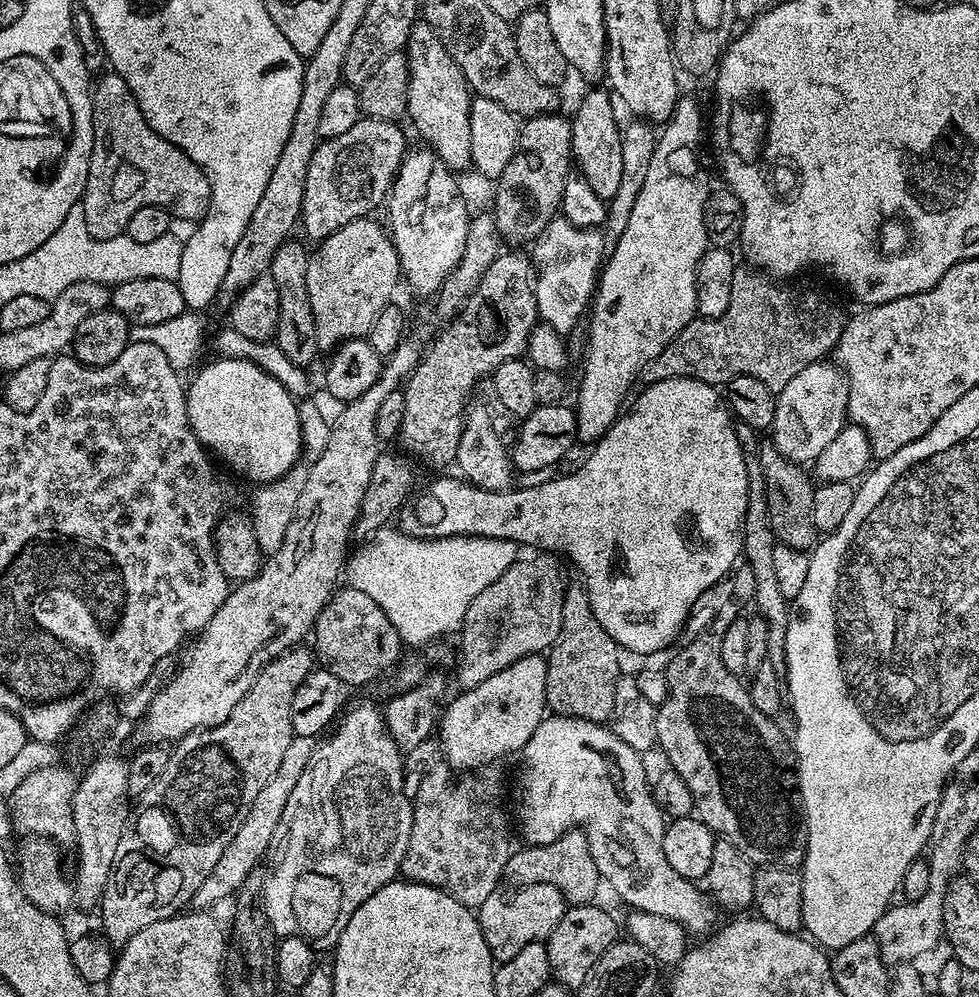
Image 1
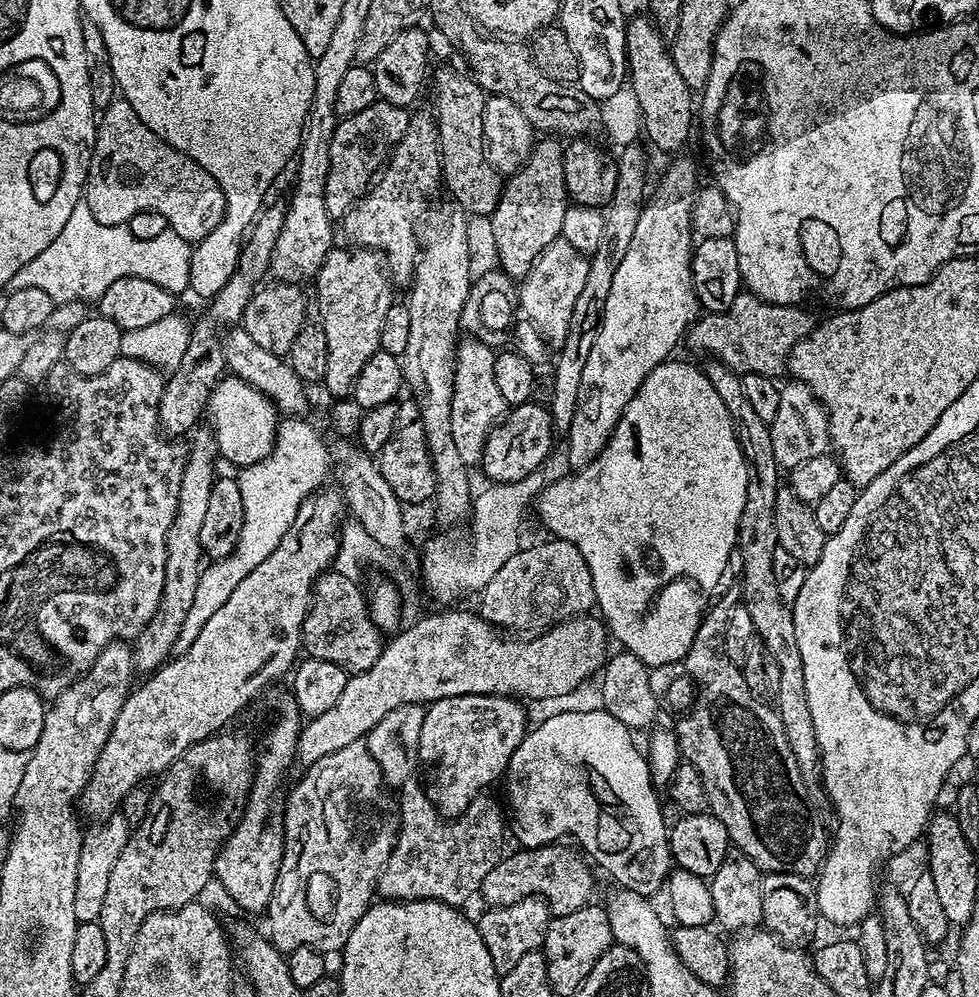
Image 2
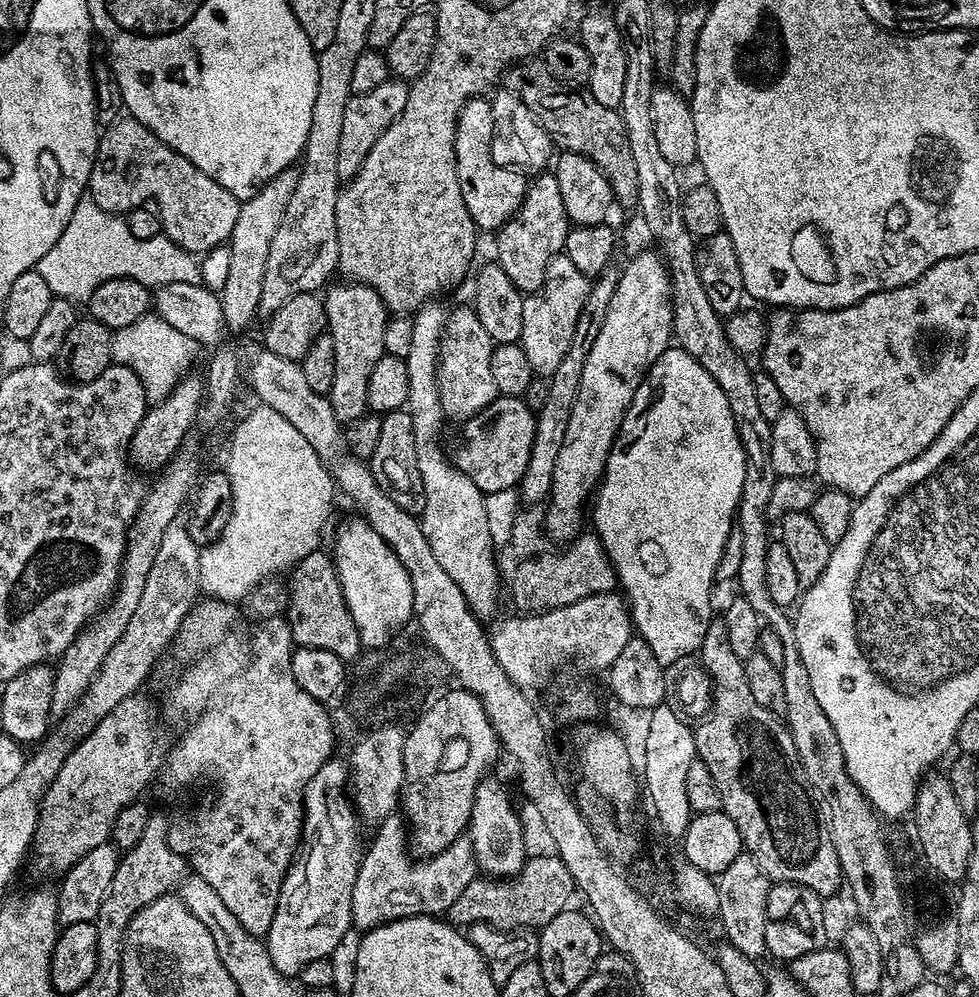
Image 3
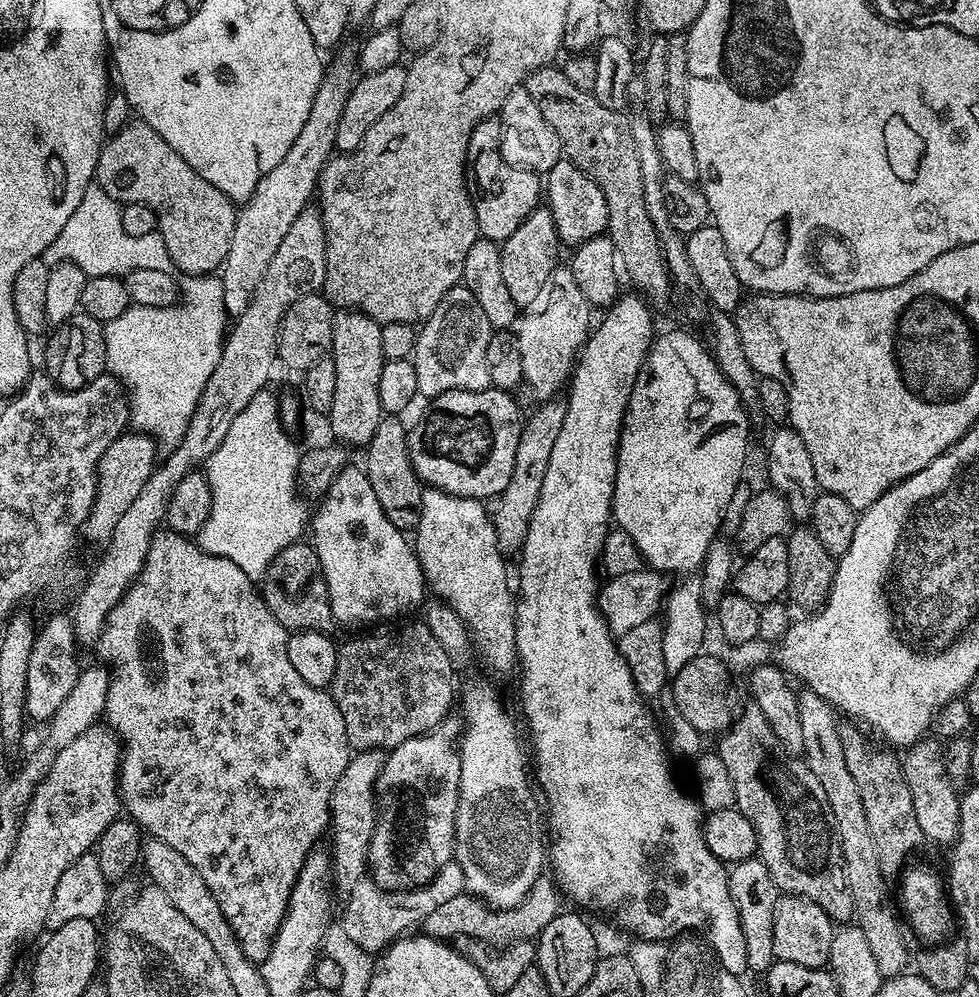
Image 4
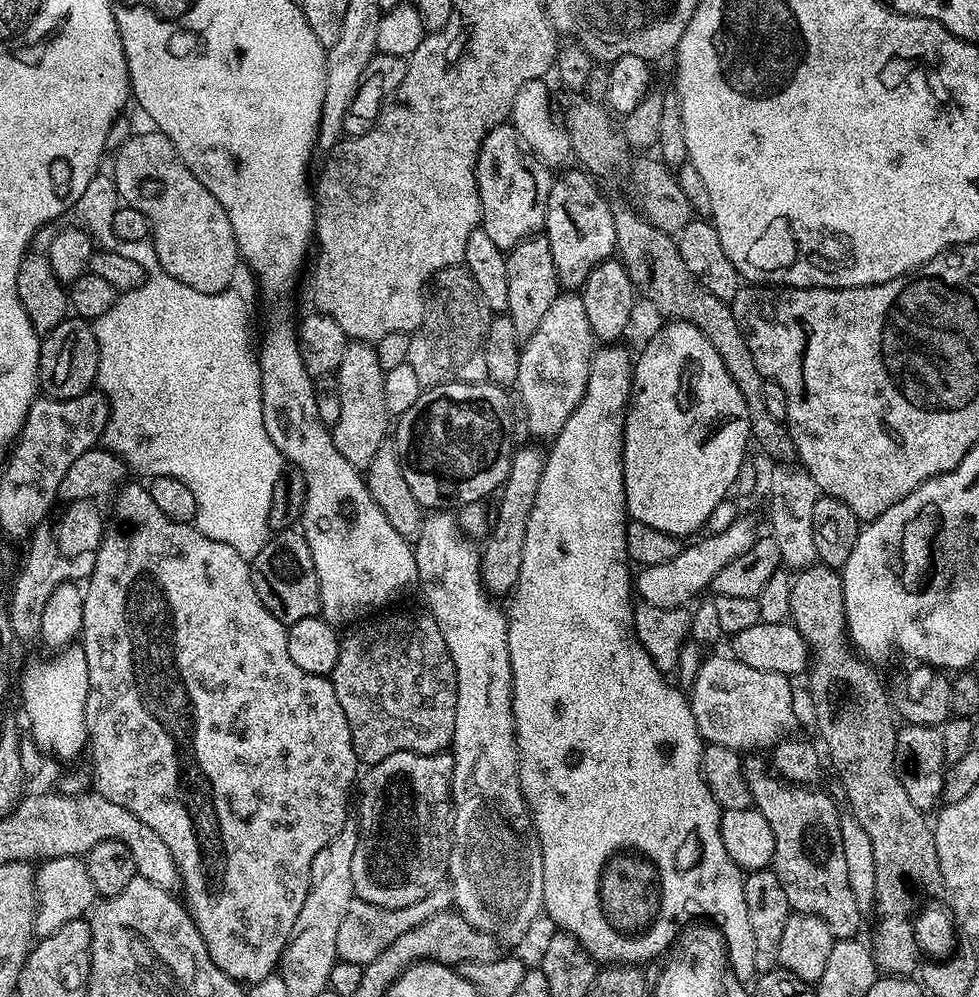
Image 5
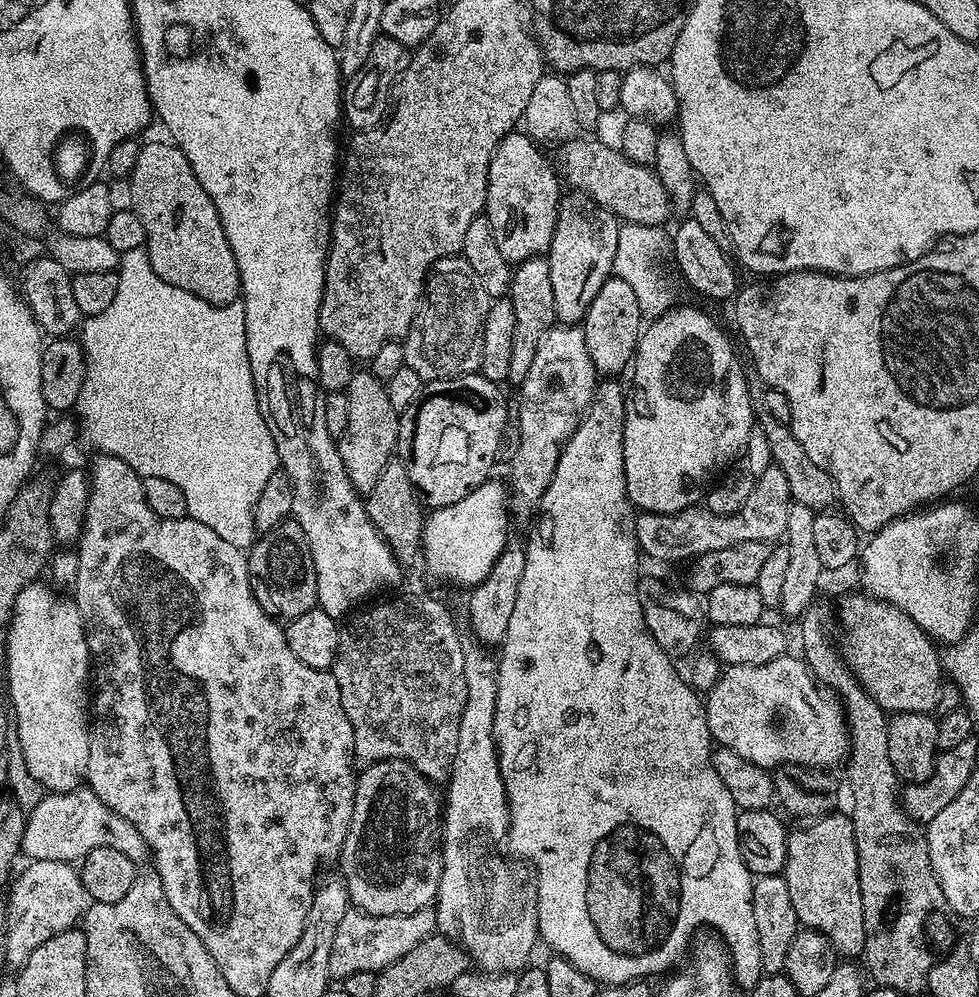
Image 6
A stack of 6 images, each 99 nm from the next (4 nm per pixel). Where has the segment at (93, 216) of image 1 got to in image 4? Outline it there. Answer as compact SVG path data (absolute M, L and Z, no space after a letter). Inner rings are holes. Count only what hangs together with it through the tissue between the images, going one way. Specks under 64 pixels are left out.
M133 119L118 134L105 139L98 158L95 183L110 194L110 198L119 200L121 205L141 204L150 206L156 215L156 227L161 238L166 242L166 250L172 259L173 269L186 276L207 276L215 273L223 265L226 250L230 250L230 234L234 234L237 205L222 190L210 186L202 174L194 174L190 165L185 162L175 150L170 150L150 126L140 119Z

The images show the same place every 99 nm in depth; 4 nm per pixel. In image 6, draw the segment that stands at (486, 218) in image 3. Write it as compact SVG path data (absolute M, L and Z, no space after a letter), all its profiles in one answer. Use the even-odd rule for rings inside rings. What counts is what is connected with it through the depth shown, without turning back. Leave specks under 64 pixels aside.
M513 130L506 134L506 138L498 142L490 162L484 212L490 222L494 242L498 242L498 250L502 250L502 258L506 258L513 266L535 256L544 256L554 238L554 226L558 218L558 206L562 195L562 187L560 188L562 180L557 169L553 165L553 169L548 165L547 158L540 153L540 148L541 145L533 140L527 131Z

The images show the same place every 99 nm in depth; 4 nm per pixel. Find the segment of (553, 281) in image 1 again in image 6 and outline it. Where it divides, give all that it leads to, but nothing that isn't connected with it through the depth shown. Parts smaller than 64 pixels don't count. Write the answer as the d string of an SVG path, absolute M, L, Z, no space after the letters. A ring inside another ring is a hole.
M557 323L545 332L542 342L538 342L538 351L534 354L534 362L530 365L530 374L518 385L518 399L521 416L521 442L516 452L511 453L512 488L510 484L510 504L514 516L520 520L531 521L539 509L542 494L546 494L546 486L550 486L550 478L554 478L554 470L558 470L558 458L564 449L564 443L574 434L580 420L587 412L592 395L596 393L598 373L594 362L590 362L590 350L586 350L584 329L580 326Z

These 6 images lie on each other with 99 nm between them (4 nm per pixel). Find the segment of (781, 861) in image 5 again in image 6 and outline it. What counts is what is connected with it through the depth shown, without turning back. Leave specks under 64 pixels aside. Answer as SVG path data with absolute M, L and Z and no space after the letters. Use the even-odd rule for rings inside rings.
M833 811L820 820L793 827L788 833L788 857L784 863L783 877L790 886L790 902L794 902L794 914L798 914L805 929L820 932L832 947L844 958L856 958L864 951L864 923L862 922L862 894L858 878L858 850L854 842L854 826L851 815Z

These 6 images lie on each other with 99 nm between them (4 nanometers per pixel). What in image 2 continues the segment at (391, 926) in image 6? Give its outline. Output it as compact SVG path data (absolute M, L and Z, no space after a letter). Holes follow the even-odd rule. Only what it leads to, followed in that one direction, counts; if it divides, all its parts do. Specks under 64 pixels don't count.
M416 782L401 784L398 789L400 831L390 858L376 880L377 893L388 902L437 900L453 906L464 906L472 895L475 897L486 874L494 870L505 851L506 816L501 801L499 804L488 795L475 796L461 816L445 818L436 811L423 787L420 789Z

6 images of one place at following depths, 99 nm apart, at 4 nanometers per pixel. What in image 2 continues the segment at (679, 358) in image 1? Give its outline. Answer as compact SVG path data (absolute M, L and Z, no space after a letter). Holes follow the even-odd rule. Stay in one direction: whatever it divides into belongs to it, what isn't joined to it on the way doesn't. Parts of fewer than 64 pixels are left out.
M741 290L738 298L730 302L730 306L725 312L714 312L704 314L699 317L689 327L686 333L686 344L689 344L696 352L705 352L708 358L727 366L731 372L743 374L762 374L763 376L779 377L779 372L783 373L788 367L788 356L794 350L794 346L807 336L814 327L814 319L805 309L791 304L771 304L762 298L753 296L747 290Z

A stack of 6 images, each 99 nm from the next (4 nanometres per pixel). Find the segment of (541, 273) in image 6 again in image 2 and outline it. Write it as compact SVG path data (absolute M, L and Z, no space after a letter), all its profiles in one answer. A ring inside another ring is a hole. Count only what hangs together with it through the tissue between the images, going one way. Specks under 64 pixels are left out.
M537 139L532 146L532 156L507 177L500 190L498 206L492 211L492 244L500 259L499 271L517 282L523 280L550 242L561 239L562 218L570 203L564 177L564 150L565 145L559 139Z

